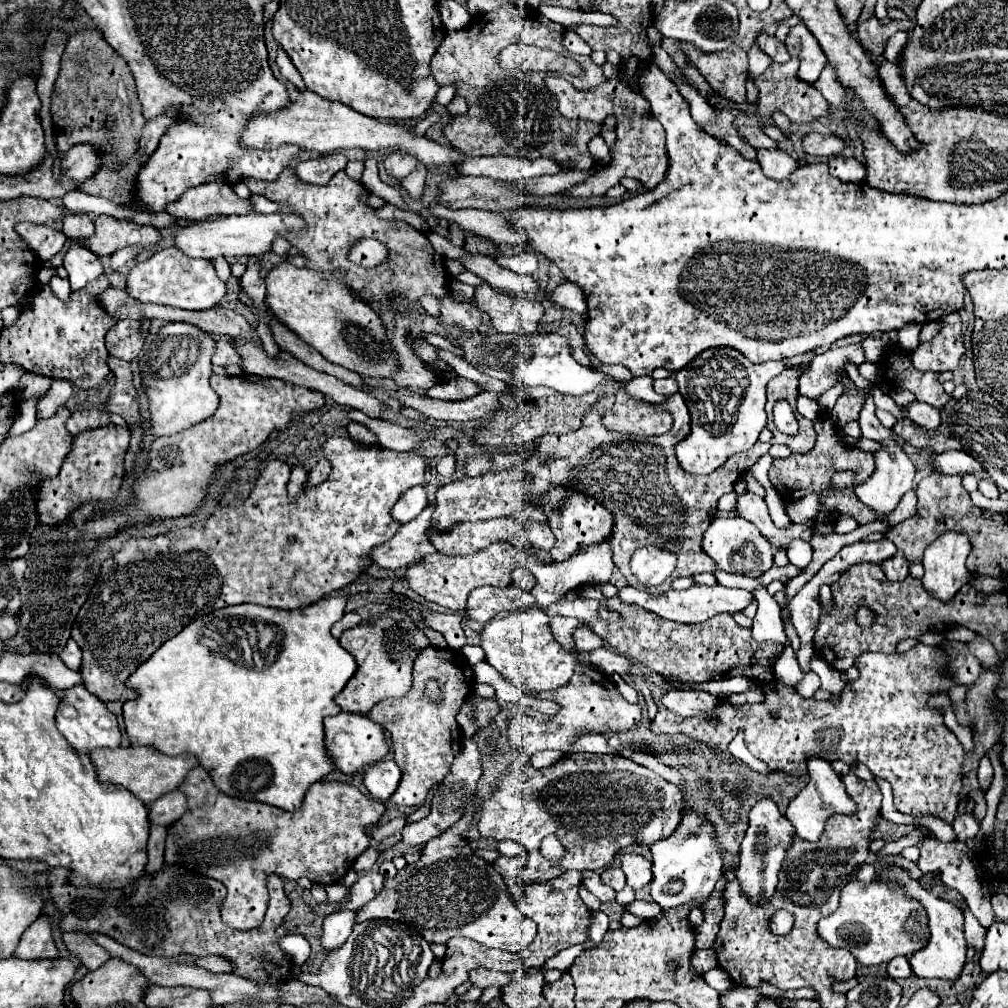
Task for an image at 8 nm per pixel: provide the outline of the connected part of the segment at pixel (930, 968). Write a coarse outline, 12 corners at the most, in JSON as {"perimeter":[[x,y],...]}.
{"perimeter":[[898,867],[900,883],[930,917],[930,941],[910,957],[918,977],[954,983],[966,963],[964,911],[922,889]]}

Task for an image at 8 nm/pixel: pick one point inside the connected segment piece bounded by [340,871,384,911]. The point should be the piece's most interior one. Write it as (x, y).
(369, 884)

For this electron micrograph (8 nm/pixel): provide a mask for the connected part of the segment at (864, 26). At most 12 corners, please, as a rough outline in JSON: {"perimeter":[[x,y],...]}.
{"perimeter":[[876,17],[858,23],[864,47],[882,55],[884,43],[912,21],[892,21],[882,27]]}

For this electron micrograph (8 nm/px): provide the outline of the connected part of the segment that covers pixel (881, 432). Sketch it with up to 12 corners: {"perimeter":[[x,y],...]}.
{"perimeter":[[874,401],[858,423],[878,441],[874,473],[854,493],[884,517],[914,487],[914,465],[894,431],[880,425]]}

